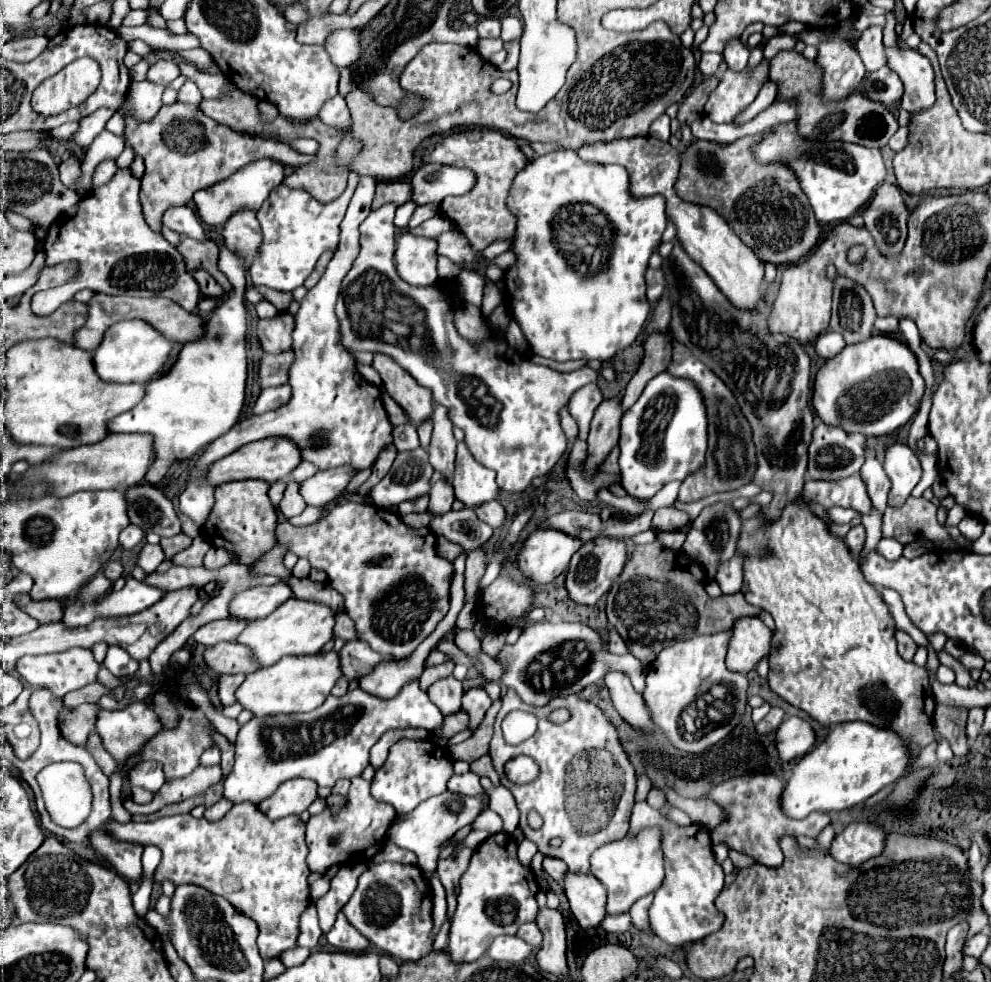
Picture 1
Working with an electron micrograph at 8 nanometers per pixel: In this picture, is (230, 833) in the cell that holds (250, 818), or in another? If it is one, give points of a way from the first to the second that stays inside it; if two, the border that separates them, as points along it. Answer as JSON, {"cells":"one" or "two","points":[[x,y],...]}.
{"cells":"one","points":[[244,833]]}

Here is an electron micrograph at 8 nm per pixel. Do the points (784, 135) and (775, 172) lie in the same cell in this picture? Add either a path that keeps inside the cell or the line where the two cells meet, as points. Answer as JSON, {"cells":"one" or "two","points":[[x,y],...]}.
{"cells":"two","points":[[776,127],[775,133],[765,136],[765,139],[755,146],[755,156],[763,164],[776,161],[789,163],[791,168],[797,173],[801,184]]}

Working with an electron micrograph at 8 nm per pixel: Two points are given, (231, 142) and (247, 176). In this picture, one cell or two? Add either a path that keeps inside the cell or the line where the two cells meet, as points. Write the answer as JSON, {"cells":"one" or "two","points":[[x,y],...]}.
{"cells":"two","points":[[193,199],[195,192],[226,180],[239,168],[259,158],[275,159],[283,163],[288,169]]}

